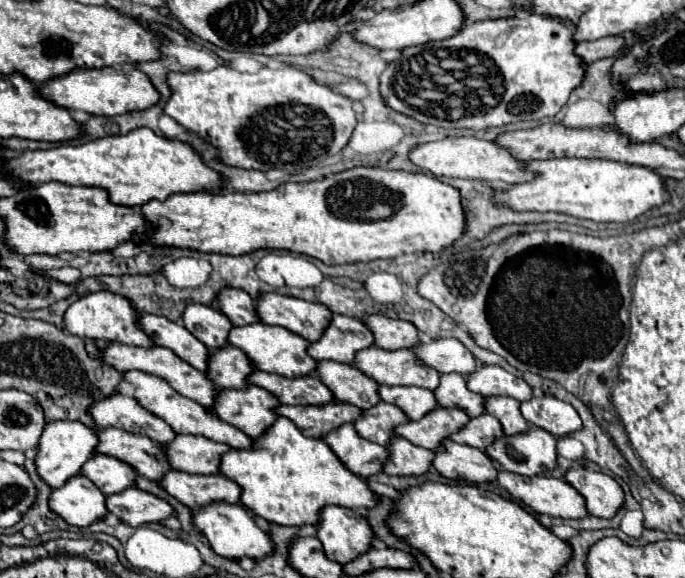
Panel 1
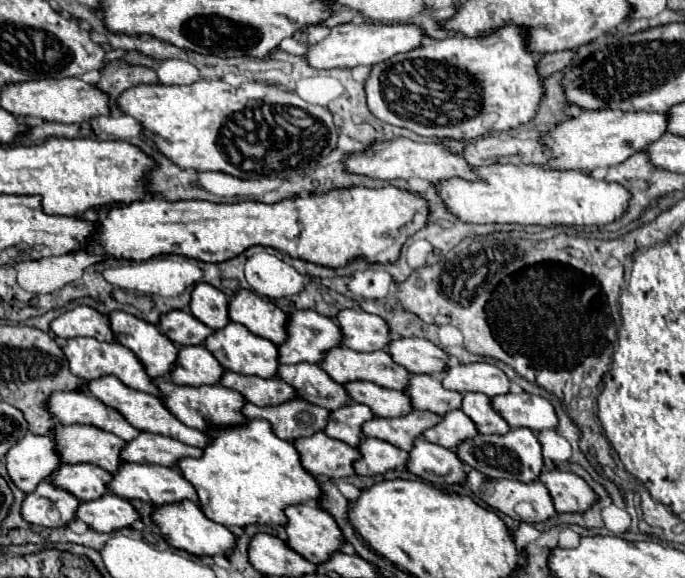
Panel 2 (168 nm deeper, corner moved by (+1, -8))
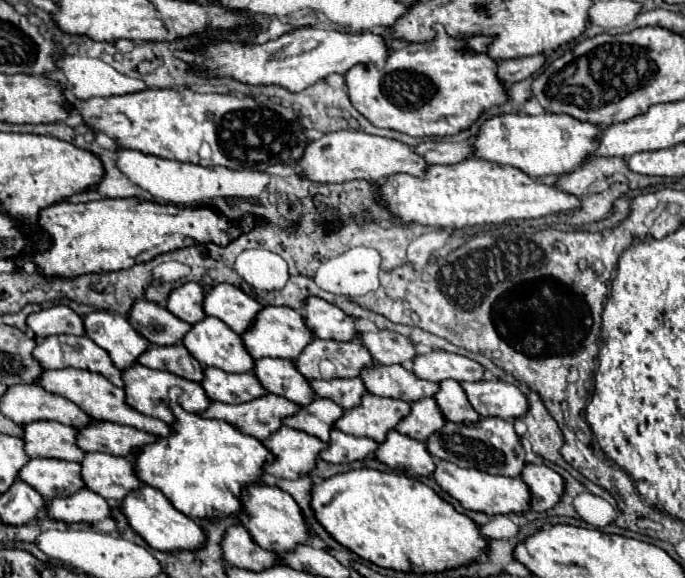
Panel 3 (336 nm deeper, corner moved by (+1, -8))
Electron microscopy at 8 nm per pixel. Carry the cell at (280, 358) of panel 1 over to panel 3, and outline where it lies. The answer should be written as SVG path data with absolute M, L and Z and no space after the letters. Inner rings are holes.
M206 316L192 326L182 344L202 366L222 368L226 372L252 372L254 368L254 358L222 320Z

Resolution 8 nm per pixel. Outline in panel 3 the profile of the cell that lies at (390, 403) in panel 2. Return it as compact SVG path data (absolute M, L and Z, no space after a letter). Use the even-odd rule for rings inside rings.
M358 378L310 380L310 386L316 396L328 398L328 400L336 402L338 406L342 406L344 410L354 408L354 404L358 404L358 400L362 400L362 392L366 392L366 388L362 388L362 380L358 380Z

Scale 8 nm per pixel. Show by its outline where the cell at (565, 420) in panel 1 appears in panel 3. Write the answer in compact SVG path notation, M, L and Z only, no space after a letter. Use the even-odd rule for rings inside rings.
M478 380L460 382L460 386L480 416L498 416L512 420L526 412L526 396L514 384L502 380Z

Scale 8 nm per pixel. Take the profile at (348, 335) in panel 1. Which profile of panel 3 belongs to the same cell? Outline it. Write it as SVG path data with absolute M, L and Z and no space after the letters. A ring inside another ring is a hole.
M264 306L256 318L254 324L242 334L242 344L248 350L250 356L254 358L288 358L294 360L294 356L298 356L302 352L302 348L306 348L306 344L312 340L312 332L306 328L302 314L298 314L296 310L284 306Z

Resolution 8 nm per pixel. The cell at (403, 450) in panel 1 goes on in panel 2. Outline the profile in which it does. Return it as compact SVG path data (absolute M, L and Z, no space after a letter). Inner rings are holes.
M364 438L362 446L358 448L362 452L362 460L356 462L356 474L360 476L376 476L386 474L388 470L396 470L400 466L406 466L408 452L392 446L390 442L376 440L376 438Z

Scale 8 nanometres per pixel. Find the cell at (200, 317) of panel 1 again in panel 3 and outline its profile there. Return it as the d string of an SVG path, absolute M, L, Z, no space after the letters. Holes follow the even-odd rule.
M134 300L128 320L154 346L180 344L182 336L192 328L188 322L178 320L172 312L148 300Z

